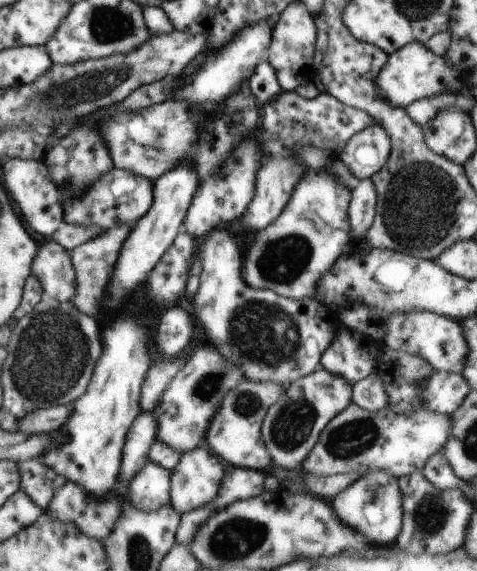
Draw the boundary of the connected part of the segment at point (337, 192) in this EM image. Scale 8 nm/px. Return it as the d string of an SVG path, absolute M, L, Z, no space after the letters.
M325 171L306 172L297 184L292 199L282 216L274 224L261 231L244 257L243 282L250 289L272 290L280 297L293 300L310 299L317 292L319 281L326 276L344 253L352 239L352 223L349 221L350 189L342 187Z

